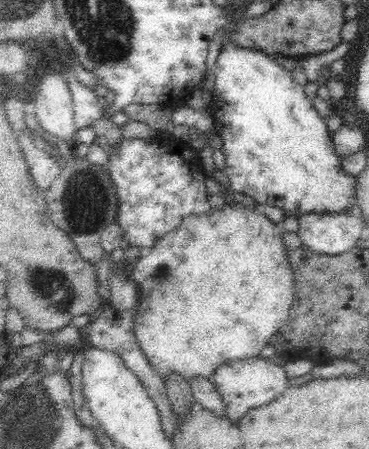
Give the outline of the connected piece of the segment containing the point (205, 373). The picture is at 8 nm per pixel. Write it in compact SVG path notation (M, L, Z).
M228 200L221 211L211 210L203 216L195 216L182 221L173 232L167 233L155 242L155 245L144 252L131 271L129 278L135 282L137 288L137 307L133 310L133 334L144 357L149 361L151 368L157 372L162 381L167 381L171 375L179 375L184 381L191 383L198 379L211 381L215 371L231 361L243 361L260 357L261 351L270 343L271 338L279 332L289 319L291 304L294 300L293 270L287 261L286 246L281 238L283 229L272 220L269 220L261 208L244 207Z

